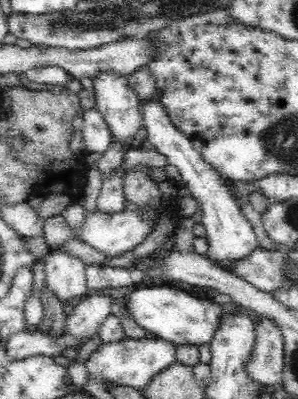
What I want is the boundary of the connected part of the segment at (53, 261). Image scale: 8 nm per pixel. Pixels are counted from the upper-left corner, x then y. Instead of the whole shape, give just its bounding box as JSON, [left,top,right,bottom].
[43,249,90,302]

